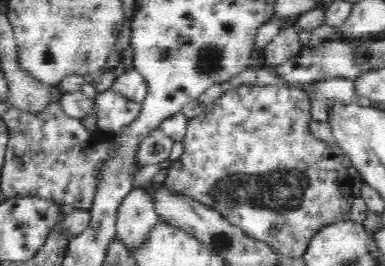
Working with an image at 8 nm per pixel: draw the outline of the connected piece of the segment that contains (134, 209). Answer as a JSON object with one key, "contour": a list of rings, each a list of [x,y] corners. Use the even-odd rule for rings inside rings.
{"contour":[[[132,190],[117,212],[117,238],[129,249],[140,246],[152,226],[160,220],[150,198],[142,190]]]}

